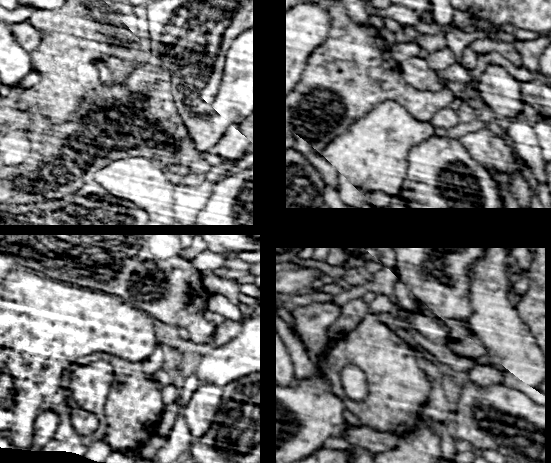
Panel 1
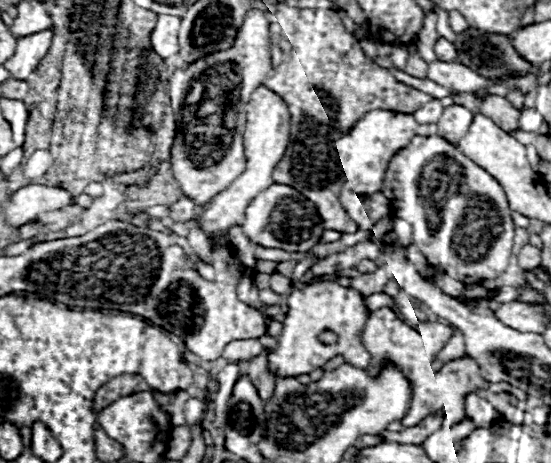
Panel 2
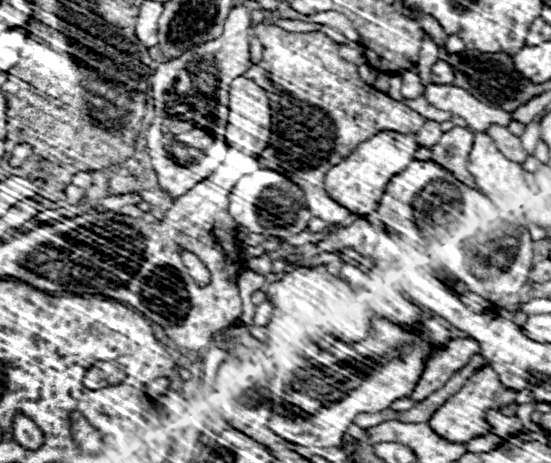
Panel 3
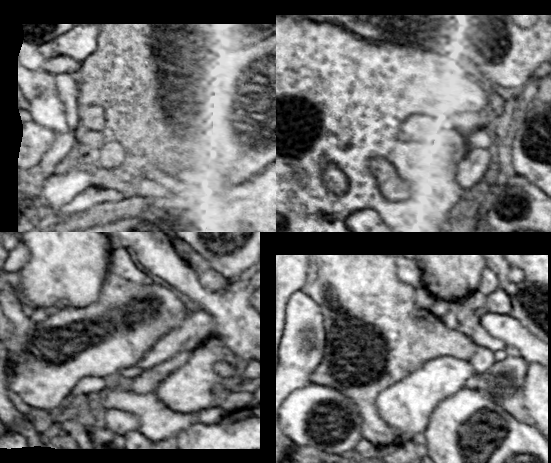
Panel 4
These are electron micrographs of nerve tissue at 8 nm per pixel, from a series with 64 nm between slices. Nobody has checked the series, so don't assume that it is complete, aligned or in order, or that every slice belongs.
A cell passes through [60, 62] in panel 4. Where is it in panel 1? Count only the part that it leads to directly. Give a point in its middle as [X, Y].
[28, 36]

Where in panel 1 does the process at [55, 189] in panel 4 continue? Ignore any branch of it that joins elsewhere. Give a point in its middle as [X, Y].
[14, 147]

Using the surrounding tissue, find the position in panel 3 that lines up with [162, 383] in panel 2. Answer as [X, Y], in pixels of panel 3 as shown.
[145, 371]

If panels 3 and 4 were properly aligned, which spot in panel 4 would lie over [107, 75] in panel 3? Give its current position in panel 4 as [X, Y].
[186, 70]

